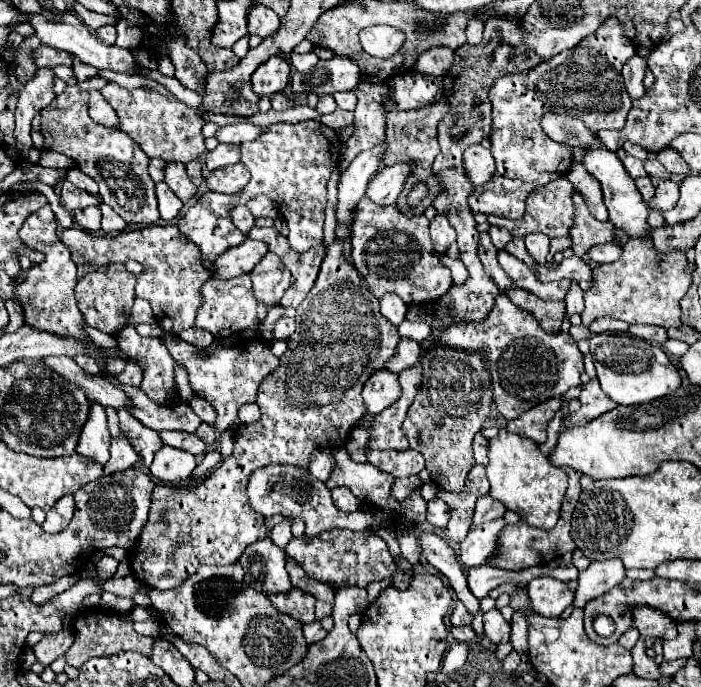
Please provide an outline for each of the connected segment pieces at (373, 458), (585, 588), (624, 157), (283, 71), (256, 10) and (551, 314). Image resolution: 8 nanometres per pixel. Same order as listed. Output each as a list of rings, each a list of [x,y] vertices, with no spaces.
[[[366,450],[368,452],[368,462],[374,464],[376,468],[394,474],[394,478],[408,478],[418,474],[424,468],[424,458],[422,454],[414,450]]]
[[[602,560],[602,562],[592,562],[586,570],[580,572],[578,576],[578,588],[574,592],[574,602],[572,606],[584,608],[588,600],[594,600],[614,586],[622,582],[626,576],[626,568],[622,566],[620,560]]]
[[[620,148],[618,152],[618,158],[620,158],[620,162],[624,164],[624,168],[626,168],[626,172],[632,176],[632,178],[638,178],[638,176],[646,176],[646,170],[644,170],[644,164],[638,160],[638,158],[634,158],[634,156],[630,156],[624,148]]]
[[[272,56],[252,74],[252,90],[258,96],[272,96],[286,88],[290,78],[290,62],[282,56]]]
[[[254,2],[248,12],[248,32],[260,38],[268,38],[280,26],[280,18],[272,8],[266,8],[260,2]]]
[[[508,290],[506,294],[510,296],[512,302],[532,312],[538,318],[538,322],[542,322],[542,328],[554,334],[560,330],[560,324],[564,320],[564,302],[546,302],[524,290]]]

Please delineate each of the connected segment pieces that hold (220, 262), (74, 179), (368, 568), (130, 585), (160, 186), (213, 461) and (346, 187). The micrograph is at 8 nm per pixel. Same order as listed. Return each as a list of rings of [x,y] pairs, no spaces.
[[[246,238],[242,244],[226,250],[224,254],[220,254],[214,262],[212,262],[212,278],[218,280],[230,280],[236,276],[242,276],[246,272],[252,272],[252,268],[256,266],[256,262],[268,252],[268,246],[264,242],[258,240],[250,240]]]
[[[68,170],[66,176],[68,176],[68,180],[70,180],[76,188],[80,188],[80,190],[84,190],[84,192],[94,194],[94,196],[100,198],[100,194],[98,194],[98,184],[94,184],[94,182],[90,180],[90,176],[86,176],[84,172],[80,172],[80,170]]]
[[[338,528],[338,530],[322,532],[320,536],[316,536],[312,540],[306,536],[300,536],[300,538],[292,538],[284,550],[290,558],[294,558],[298,564],[302,564],[302,568],[306,570],[306,574],[310,574],[310,578],[322,580],[326,584],[368,586],[374,580],[392,578],[392,586],[402,588],[402,586],[406,586],[406,582],[410,582],[410,578],[402,578],[402,574],[398,574],[398,578],[394,578],[394,560],[388,552],[386,542],[374,530],[354,532],[354,530]]]
[[[130,574],[130,576],[126,576],[126,578],[120,578],[120,580],[106,580],[106,582],[102,582],[102,588],[106,590],[106,592],[112,592],[112,594],[116,594],[116,596],[124,596],[124,598],[132,598],[136,592],[138,592],[138,586],[140,586],[140,582]]]
[[[158,182],[156,184],[156,196],[158,196],[158,210],[160,210],[160,216],[164,220],[174,220],[180,210],[182,210],[182,202],[176,198],[176,194],[166,186],[166,182]]]
[[[210,450],[210,452],[206,452],[206,454],[204,454],[204,458],[202,458],[202,462],[196,466],[194,474],[190,476],[190,482],[192,482],[192,480],[198,480],[198,478],[204,478],[204,476],[206,476],[206,472],[210,472],[218,462],[222,462],[222,458],[220,458],[220,452],[218,452],[218,450]]]
[[[380,142],[372,150],[358,154],[352,160],[352,164],[348,166],[348,170],[342,174],[342,178],[338,182],[338,212],[336,212],[336,218],[338,218],[336,236],[340,240],[350,238],[348,224],[352,222],[352,210],[360,202],[360,198],[366,194],[366,186],[378,172],[378,168],[380,168],[378,164],[382,164],[386,150],[388,150],[388,144]]]

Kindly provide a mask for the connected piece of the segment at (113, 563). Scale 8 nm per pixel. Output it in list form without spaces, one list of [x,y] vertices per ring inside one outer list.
[[[102,556],[100,562],[96,564],[96,574],[102,580],[106,580],[106,578],[110,578],[116,572],[116,568],[118,568],[118,560],[114,560],[112,556]]]

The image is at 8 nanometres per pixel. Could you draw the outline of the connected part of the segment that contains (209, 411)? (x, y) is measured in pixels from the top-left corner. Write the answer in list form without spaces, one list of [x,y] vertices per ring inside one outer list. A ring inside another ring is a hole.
[[[194,396],[190,400],[190,406],[196,412],[196,416],[200,416],[200,420],[204,420],[204,422],[208,422],[208,424],[214,426],[214,422],[216,422],[216,410],[214,410],[214,406],[210,402],[206,402],[204,398]]]

